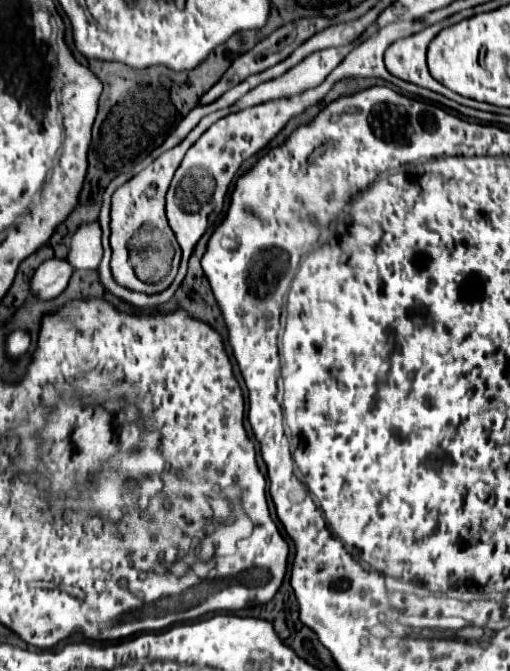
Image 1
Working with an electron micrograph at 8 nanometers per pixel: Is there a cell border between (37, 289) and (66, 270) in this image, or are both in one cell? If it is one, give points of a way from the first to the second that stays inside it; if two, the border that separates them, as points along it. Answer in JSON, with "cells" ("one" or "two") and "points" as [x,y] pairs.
{"cells":"one","points":[[37,287]]}

